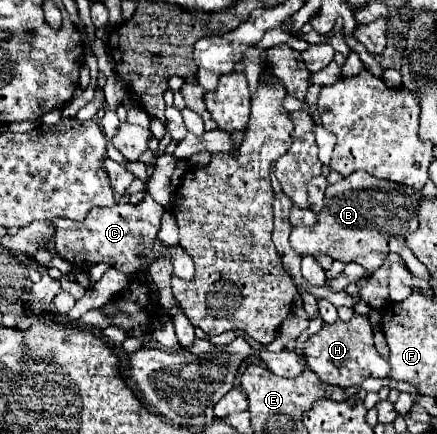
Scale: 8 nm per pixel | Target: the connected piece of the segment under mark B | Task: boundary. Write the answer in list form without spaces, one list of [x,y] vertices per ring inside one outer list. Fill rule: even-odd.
[[[353,172],[337,184],[329,184],[325,192],[325,206],[317,226],[293,226],[291,248],[299,254],[327,254],[343,264],[357,262],[367,272],[377,272],[389,252],[405,242],[405,236],[417,230],[417,208],[421,198],[409,186],[373,178],[365,172]]]

